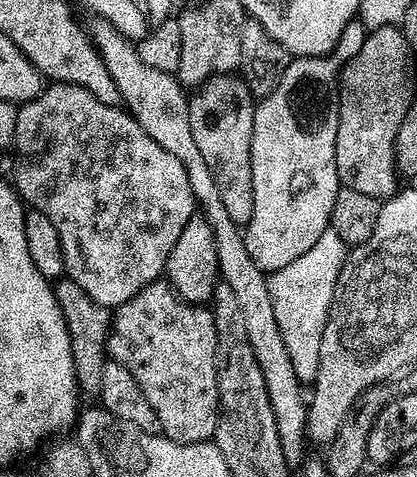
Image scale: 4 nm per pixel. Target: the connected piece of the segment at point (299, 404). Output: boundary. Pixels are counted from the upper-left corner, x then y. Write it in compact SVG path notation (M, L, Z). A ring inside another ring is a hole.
M96 16L90 17L90 22L87 22L87 29L89 32L89 39L93 42L93 47L101 53L101 59L103 64L107 68L107 72L111 72L111 80L115 80L115 88L119 88L119 96L122 103L127 107L130 114L132 114L134 120L139 123L143 128L143 132L147 132L147 136L151 136L151 140L155 140L155 144L159 144L159 148L167 148L167 152L171 152L171 156L175 156L175 160L179 160L179 164L183 164L183 168L187 168L187 180L191 183L191 192L193 193L194 203L199 207L200 217L207 220L207 224L211 224L211 232L215 236L215 250L217 252L217 259L219 260L219 278L220 281L226 282L227 285L235 292L238 303L243 311L243 321L247 324L247 337L251 340L251 348L255 348L255 360L259 360L259 368L263 368L263 380L267 384L267 392L271 396L271 408L275 412L275 424L279 428L279 440L281 441L281 447L285 453L286 458L290 460L296 460L301 453L304 452L305 446L307 447L307 435L305 432L305 420L307 417L307 394L303 389L303 383L299 375L295 372L295 364L291 360L291 356L287 352L287 344L283 344L283 336L279 332L279 324L275 320L275 308L271 304L271 292L269 291L269 280L266 271L259 268L259 264L255 264L255 260L251 260L251 252L247 252L247 244L245 243L245 236L242 227L235 224L235 220L231 220L230 214L227 212L227 208L223 205L223 196L219 196L219 184L215 184L215 176L211 176L211 168L207 168L207 163L203 160L203 155L199 152L199 147L195 145L195 136L191 136L191 120L189 119L189 98L186 91L183 89L180 82L177 81L174 75L167 72L159 72L159 68L150 68L148 64L143 64L143 60L139 60L139 52L136 45L130 39L126 38L123 32L119 32L119 28L115 28L115 24L111 24L106 18L98 18Z

